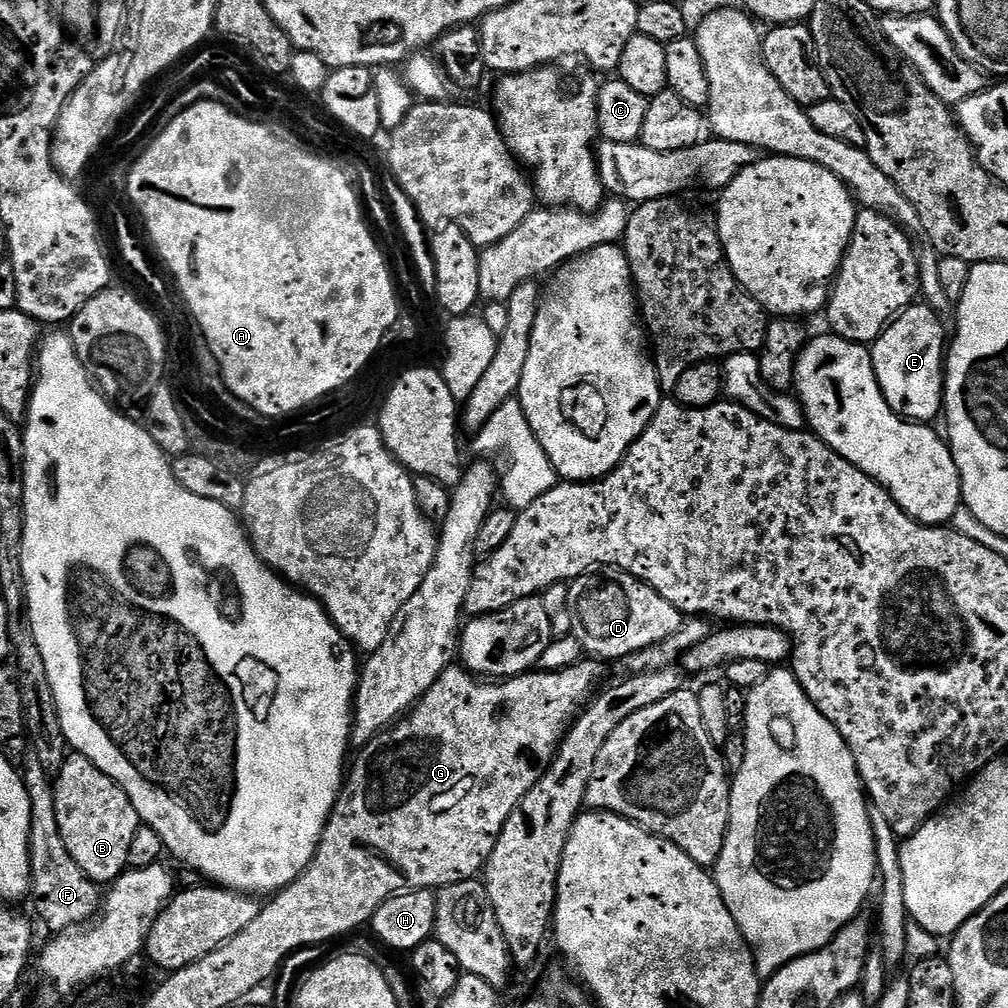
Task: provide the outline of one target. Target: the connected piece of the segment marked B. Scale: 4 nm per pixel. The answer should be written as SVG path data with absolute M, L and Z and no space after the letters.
M79 754L66 756L64 765L55 773L52 789L58 830L62 830L62 842L66 842L70 858L97 884L111 885L128 868L130 842L134 842L134 834L142 823L126 790L114 778L102 774L90 758Z

